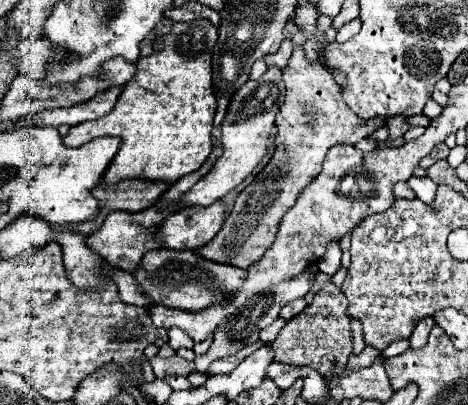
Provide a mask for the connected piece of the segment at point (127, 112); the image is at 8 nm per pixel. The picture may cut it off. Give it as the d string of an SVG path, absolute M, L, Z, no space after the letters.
M196 18L190 22L172 22L172 30L154 40L154 52L136 62L138 70L134 78L124 86L110 114L76 124L64 136L66 146L82 146L96 136L118 136L122 138L120 150L112 160L110 168L102 176L102 186L114 186L122 180L148 180L174 184L186 174L196 172L202 162L212 152L212 120L216 112L216 98L212 90L212 48L218 40L218 30L206 18Z

